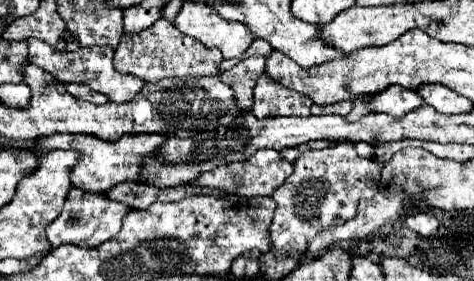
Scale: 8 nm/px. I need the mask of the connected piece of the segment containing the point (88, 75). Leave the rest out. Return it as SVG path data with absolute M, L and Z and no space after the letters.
M27 39L31 63L45 69L53 77L57 77L63 83L79 83L87 85L93 91L105 93L115 103L127 103L131 101L141 87L145 85L143 79L135 79L135 75L119 75L113 67L113 49L111 47L89 47L89 49L77 49L77 51L57 51L49 47L47 43L39 39Z

